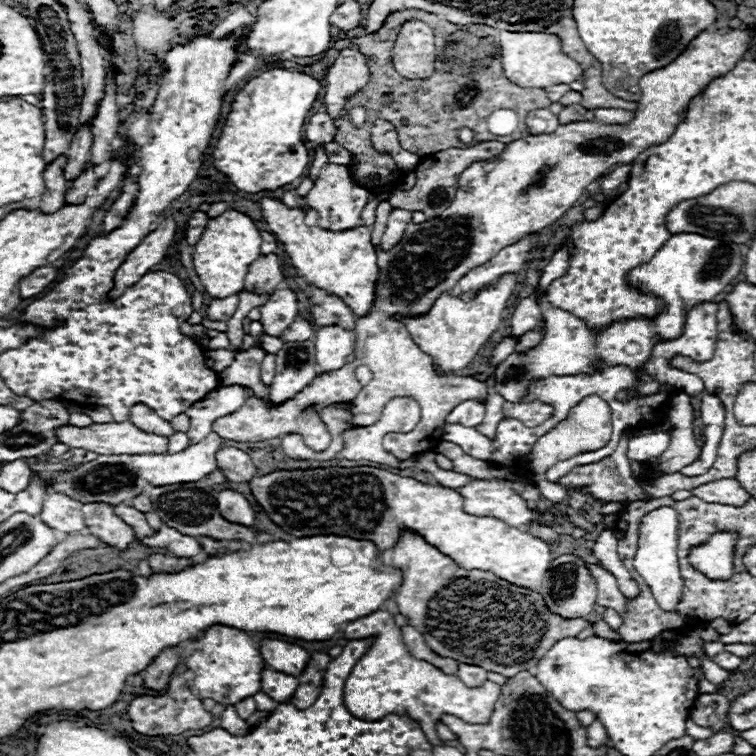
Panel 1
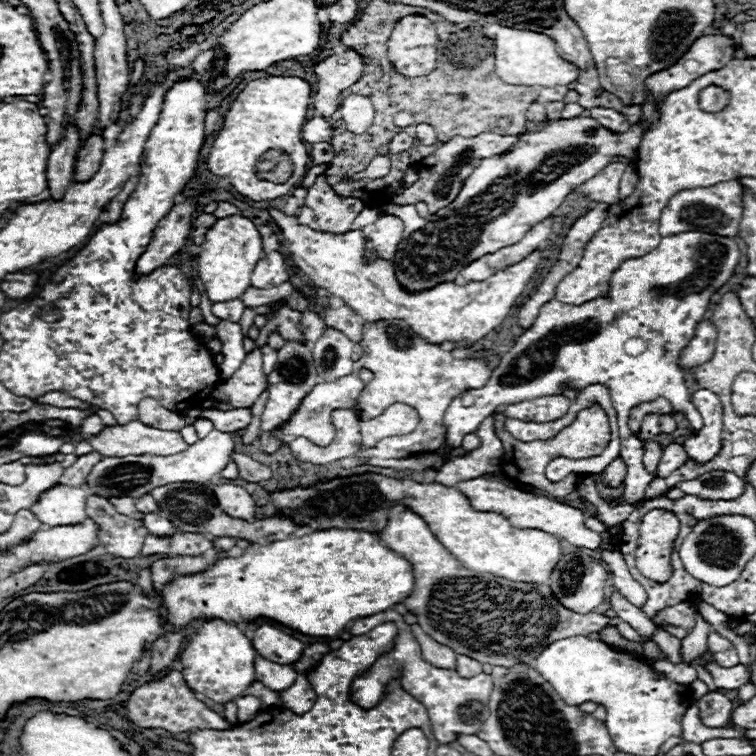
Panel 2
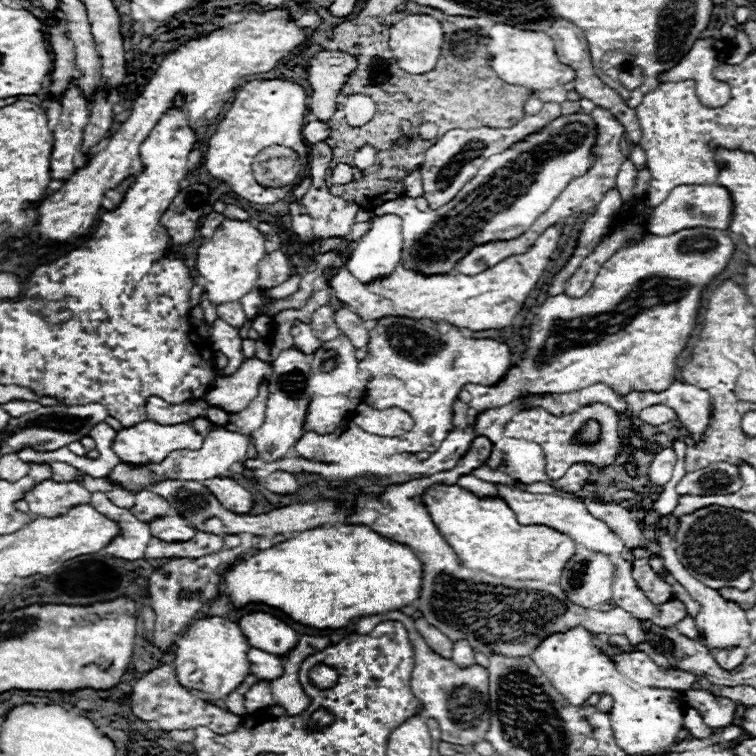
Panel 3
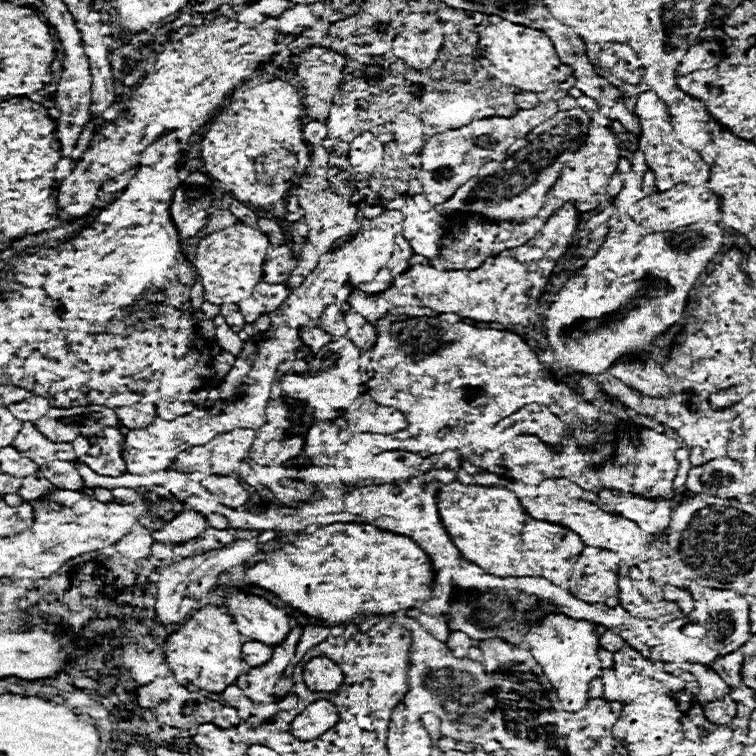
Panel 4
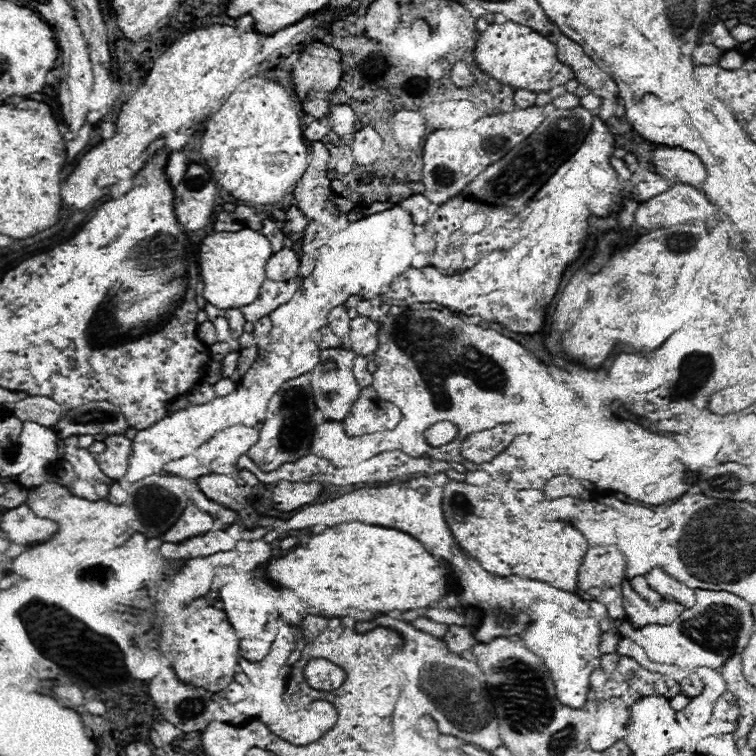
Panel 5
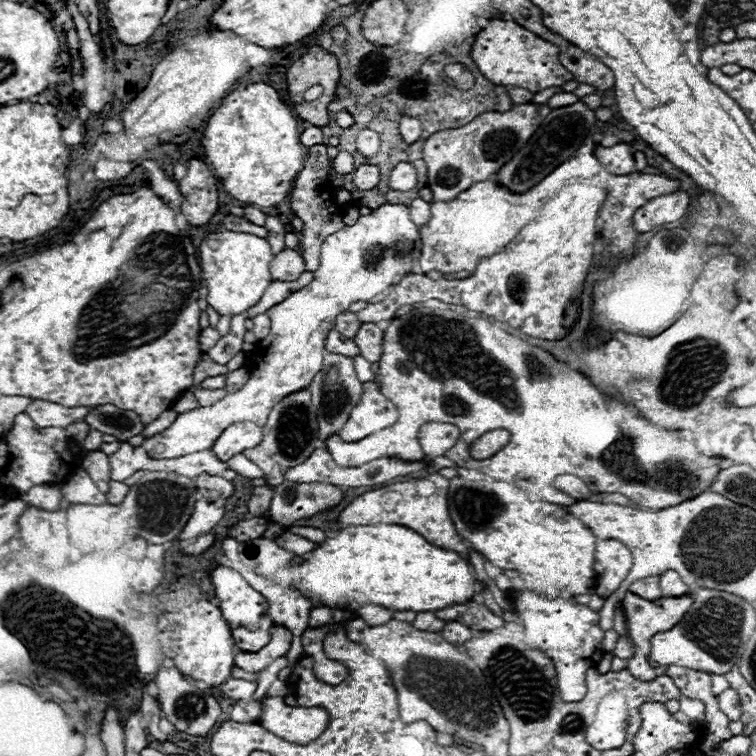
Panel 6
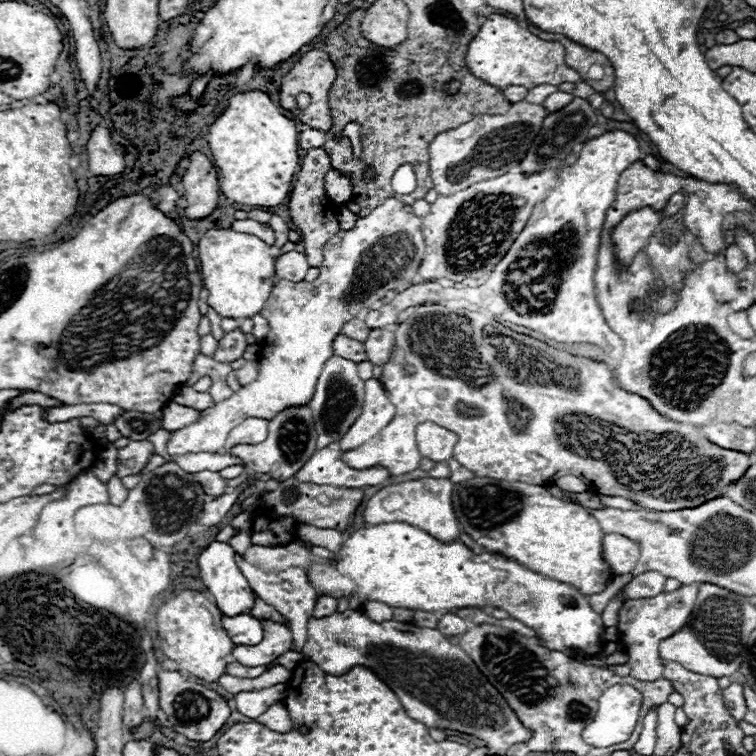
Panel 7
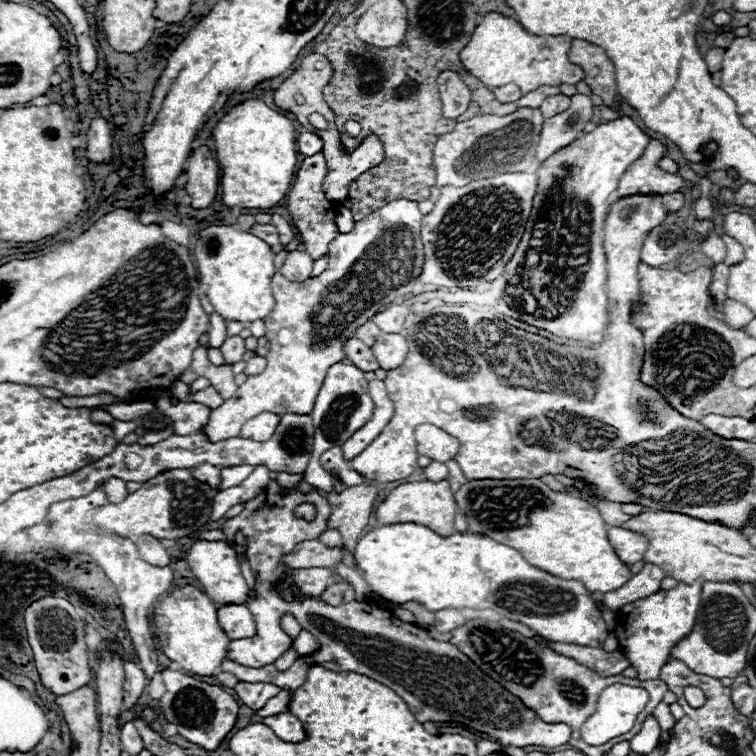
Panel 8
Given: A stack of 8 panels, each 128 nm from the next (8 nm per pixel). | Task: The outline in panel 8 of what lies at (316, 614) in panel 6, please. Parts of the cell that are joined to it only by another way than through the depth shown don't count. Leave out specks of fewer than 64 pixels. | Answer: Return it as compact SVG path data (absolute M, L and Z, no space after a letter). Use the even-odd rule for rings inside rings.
M332 584L322 594L322 600L328 604L342 604L342 598L344 598L344 586L342 584Z

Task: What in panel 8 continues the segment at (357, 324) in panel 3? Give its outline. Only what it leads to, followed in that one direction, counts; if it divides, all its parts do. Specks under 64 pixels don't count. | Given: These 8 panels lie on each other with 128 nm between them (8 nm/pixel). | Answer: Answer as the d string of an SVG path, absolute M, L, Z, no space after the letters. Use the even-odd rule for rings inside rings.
M382 334L376 344L372 346L372 352L384 370L400 368L408 354L408 342L400 334Z

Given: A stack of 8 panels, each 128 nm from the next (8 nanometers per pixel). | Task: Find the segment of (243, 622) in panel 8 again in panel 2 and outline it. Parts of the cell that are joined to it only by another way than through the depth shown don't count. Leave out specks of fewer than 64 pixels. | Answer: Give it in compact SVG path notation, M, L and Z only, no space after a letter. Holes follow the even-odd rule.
M256 656L254 672L256 672L256 680L260 680L266 688L270 688L274 692L286 690L296 680L296 672L292 670L292 666L282 666L282 664L270 662L262 656Z

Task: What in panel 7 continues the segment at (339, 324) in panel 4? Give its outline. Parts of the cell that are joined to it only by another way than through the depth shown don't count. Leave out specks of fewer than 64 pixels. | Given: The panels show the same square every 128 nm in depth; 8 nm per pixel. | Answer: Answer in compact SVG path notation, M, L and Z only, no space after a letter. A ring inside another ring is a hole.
M350 320L350 322L344 324L344 328L342 328L342 334L344 334L344 336L352 336L352 338L356 338L356 340L360 340L360 342L366 340L368 332L370 332L370 328L364 324L364 320Z

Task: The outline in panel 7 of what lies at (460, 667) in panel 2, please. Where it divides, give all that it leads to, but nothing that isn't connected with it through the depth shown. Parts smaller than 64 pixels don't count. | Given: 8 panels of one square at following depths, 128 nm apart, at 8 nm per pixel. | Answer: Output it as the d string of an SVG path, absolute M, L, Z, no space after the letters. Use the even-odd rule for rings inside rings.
M444 612L436 626L444 636L462 636L468 630L468 622L456 612Z

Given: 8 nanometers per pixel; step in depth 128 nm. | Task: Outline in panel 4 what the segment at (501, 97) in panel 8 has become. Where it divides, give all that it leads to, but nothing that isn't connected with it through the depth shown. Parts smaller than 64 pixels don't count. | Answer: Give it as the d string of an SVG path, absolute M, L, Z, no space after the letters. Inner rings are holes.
M518 92L518 96L516 96L518 108L532 108L532 106L536 106L536 102L538 102L538 98L534 92Z

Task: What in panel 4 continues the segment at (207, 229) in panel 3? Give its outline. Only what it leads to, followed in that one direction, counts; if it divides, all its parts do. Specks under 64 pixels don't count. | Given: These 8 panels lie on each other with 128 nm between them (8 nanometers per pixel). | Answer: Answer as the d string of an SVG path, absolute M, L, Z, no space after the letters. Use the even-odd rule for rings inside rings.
M216 210L216 212L210 216L206 228L208 228L208 232L216 232L216 230L230 228L230 226L234 226L236 222L238 222L238 218L236 218L230 210Z

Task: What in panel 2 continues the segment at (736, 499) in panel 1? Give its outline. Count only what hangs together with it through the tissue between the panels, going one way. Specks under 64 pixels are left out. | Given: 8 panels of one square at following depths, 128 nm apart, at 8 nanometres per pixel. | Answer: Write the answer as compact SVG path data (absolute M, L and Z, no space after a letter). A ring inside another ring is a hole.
M712 470L694 480L678 482L672 488L680 488L684 494L692 494L706 500L732 500L742 494L744 480L734 472Z

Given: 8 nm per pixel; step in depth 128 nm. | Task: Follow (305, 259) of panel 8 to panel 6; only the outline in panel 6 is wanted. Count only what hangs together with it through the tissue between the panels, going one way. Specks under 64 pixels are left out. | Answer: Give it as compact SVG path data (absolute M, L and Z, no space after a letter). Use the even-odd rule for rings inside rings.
M284 250L284 252L276 254L276 260L272 260L270 272L272 272L274 280L288 280L288 282L292 282L292 280L300 278L302 272L306 272L304 258L296 250Z

